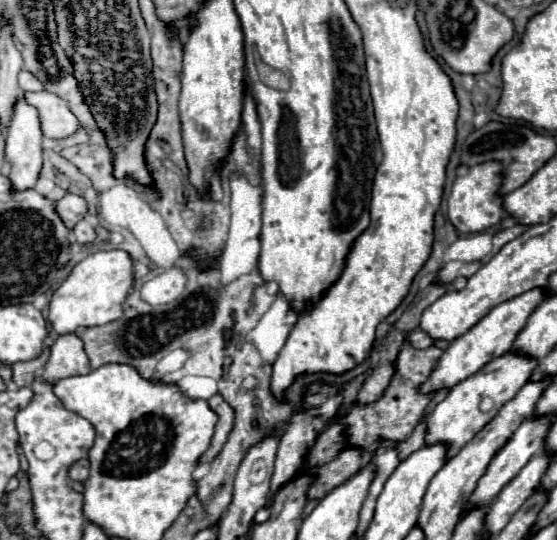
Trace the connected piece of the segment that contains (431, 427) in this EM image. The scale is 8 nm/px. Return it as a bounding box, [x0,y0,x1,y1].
[424,353,538,459]

